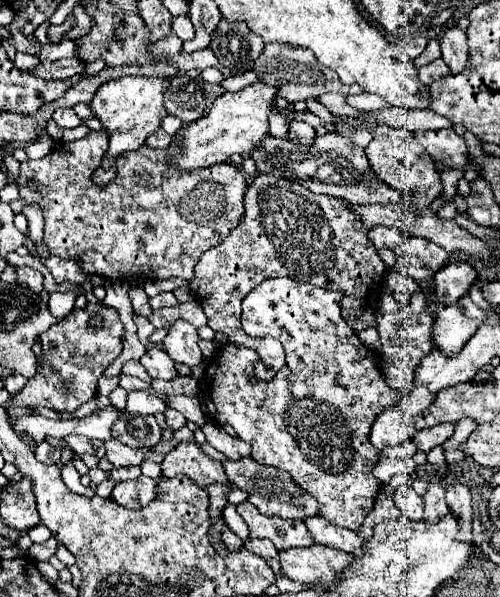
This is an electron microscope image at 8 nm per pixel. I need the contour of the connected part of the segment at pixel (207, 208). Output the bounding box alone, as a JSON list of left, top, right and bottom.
[17,130,247,282]

